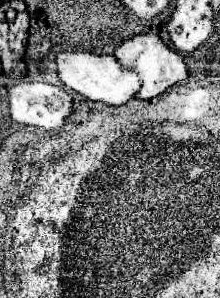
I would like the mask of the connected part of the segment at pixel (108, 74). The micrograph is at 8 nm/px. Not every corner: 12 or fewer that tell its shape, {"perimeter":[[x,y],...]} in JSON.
{"perimeter":[[60,52],[58,80],[92,102],[122,106],[138,74],[110,54]]}

